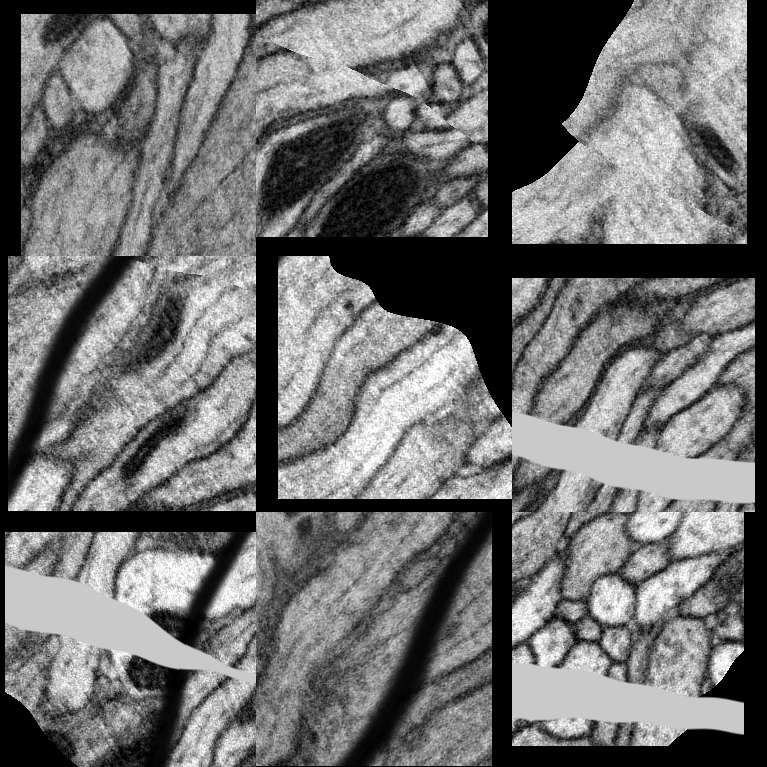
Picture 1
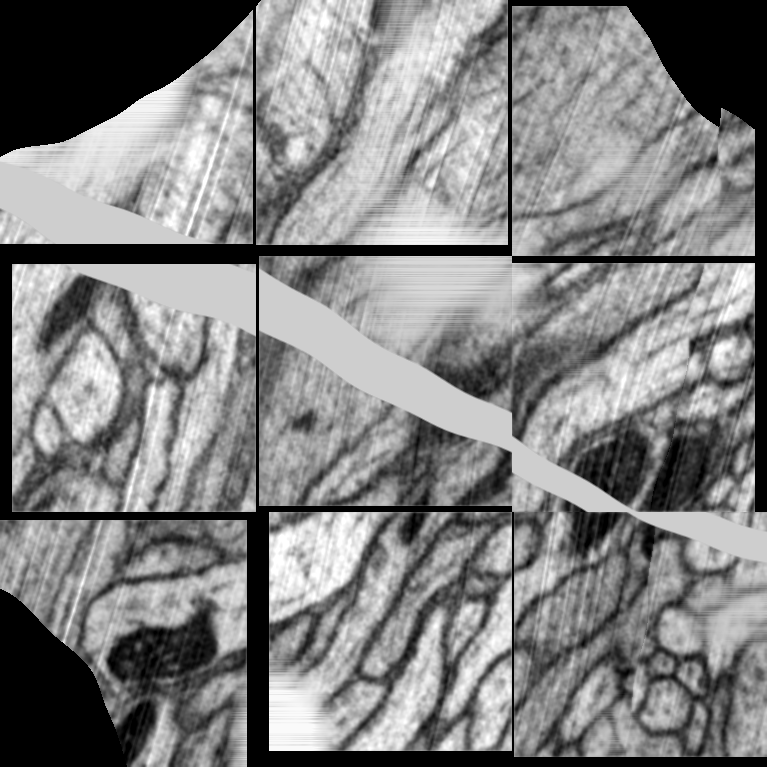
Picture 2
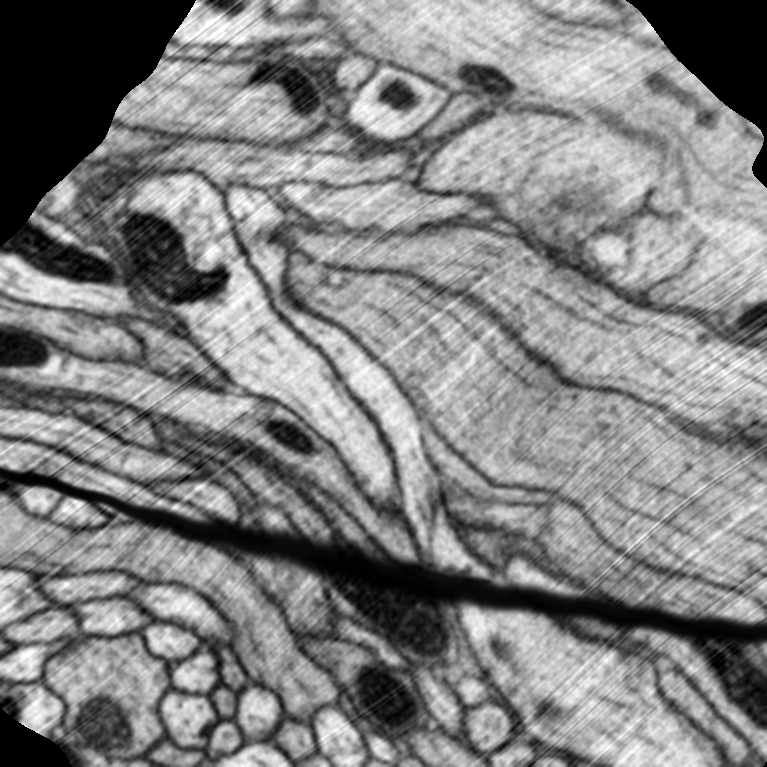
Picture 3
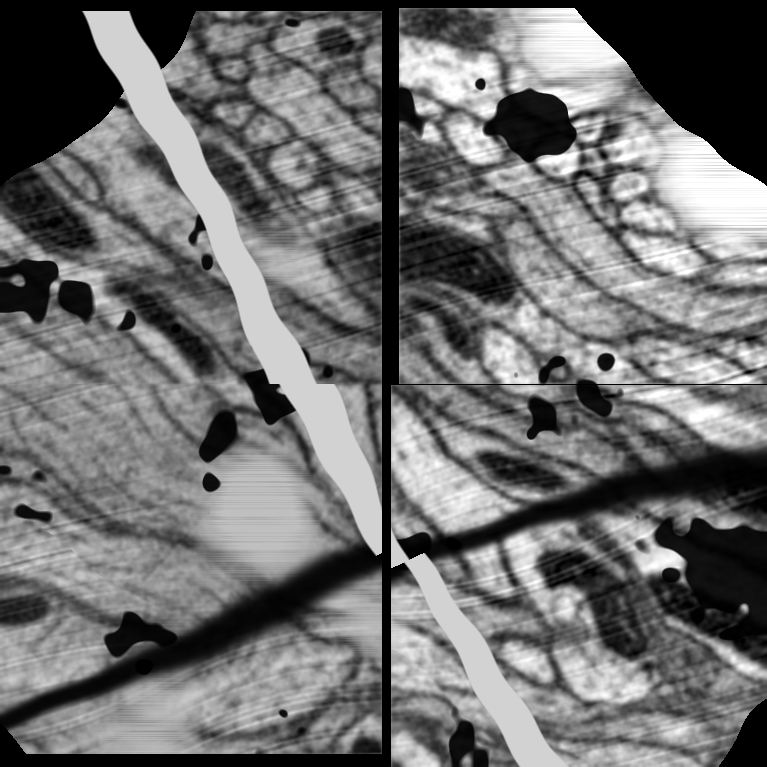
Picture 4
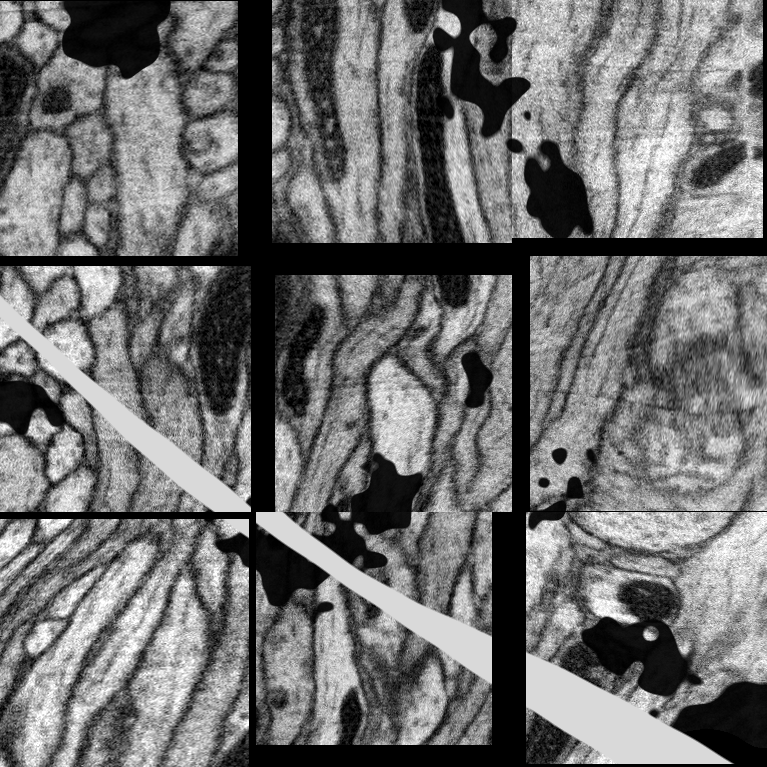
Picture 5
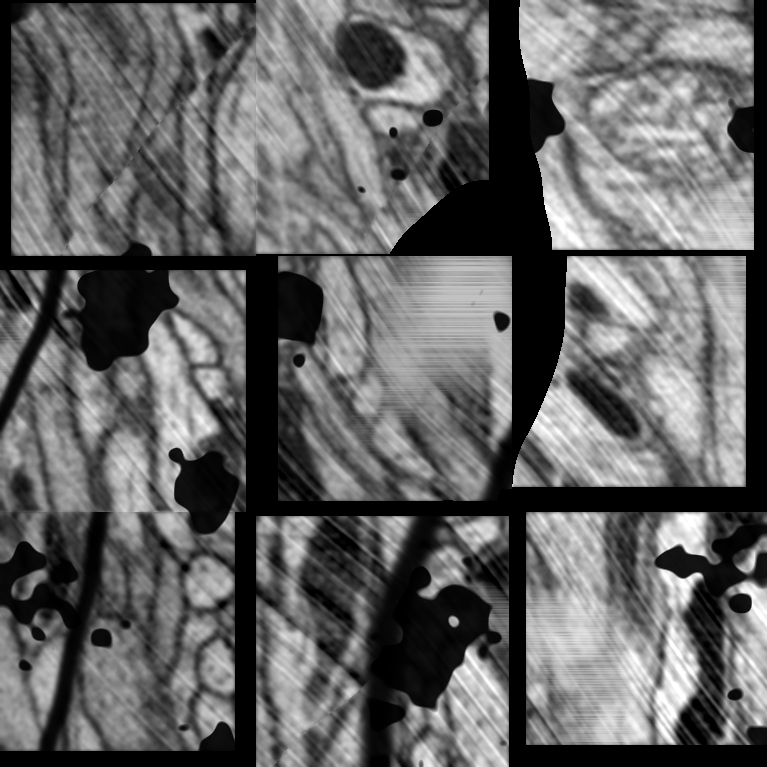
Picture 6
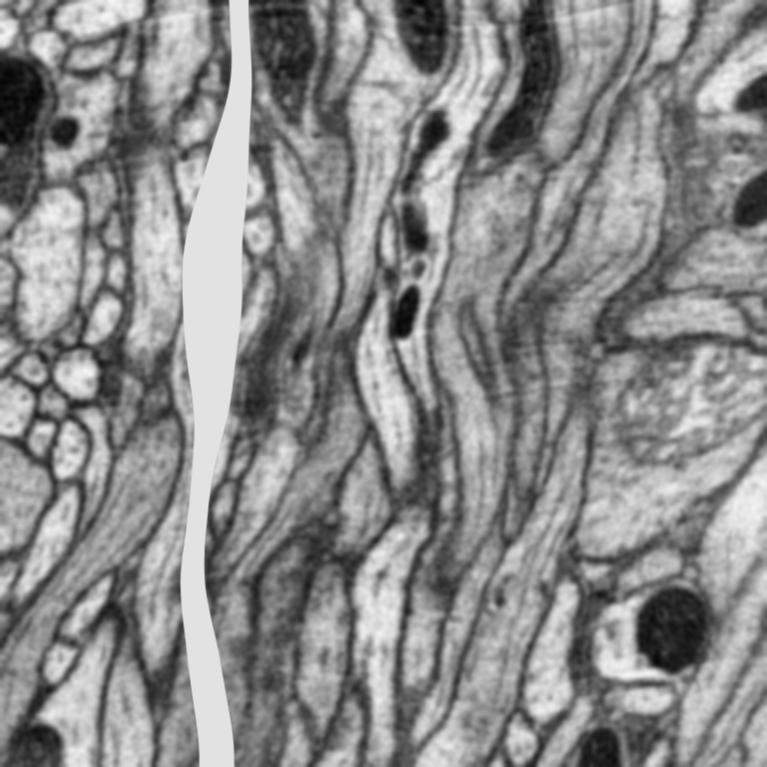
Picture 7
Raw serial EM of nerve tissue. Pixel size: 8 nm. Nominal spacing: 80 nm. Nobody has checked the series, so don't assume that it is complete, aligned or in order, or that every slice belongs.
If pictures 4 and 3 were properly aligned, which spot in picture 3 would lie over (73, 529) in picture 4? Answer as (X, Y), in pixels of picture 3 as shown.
(663, 386)

